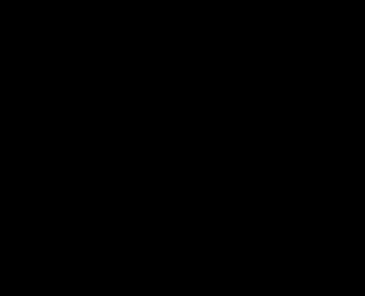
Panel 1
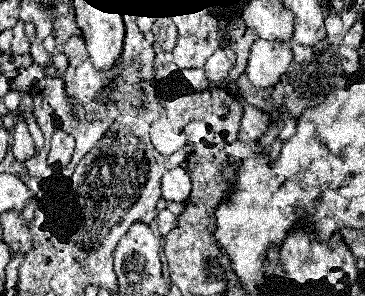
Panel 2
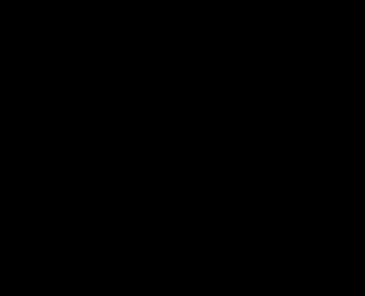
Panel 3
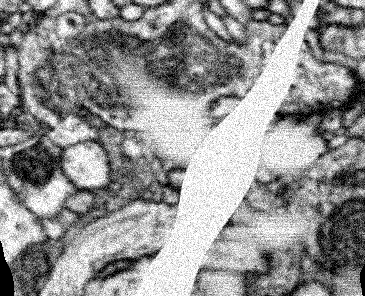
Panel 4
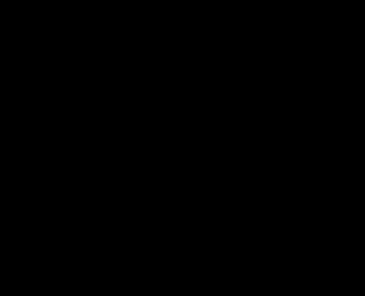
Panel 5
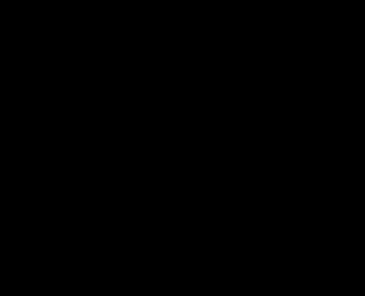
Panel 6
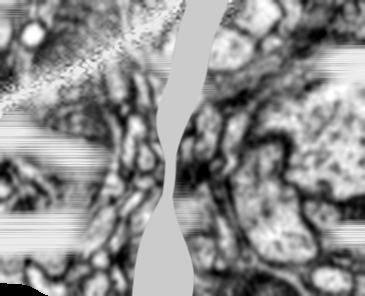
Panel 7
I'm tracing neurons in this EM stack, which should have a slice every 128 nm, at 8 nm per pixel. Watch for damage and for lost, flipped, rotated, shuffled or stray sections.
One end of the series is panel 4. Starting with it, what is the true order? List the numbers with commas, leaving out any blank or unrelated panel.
4, 7, 2

